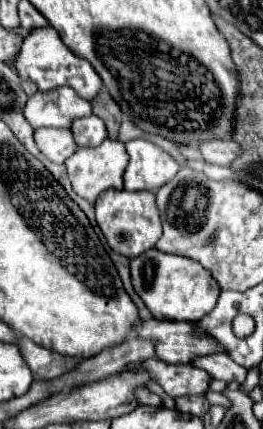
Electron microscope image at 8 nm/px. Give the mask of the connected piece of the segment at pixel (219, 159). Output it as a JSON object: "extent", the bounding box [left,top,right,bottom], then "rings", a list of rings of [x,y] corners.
{"extent":[199,139,241,167],"rings":[[[219,139],[219,141],[199,143],[199,151],[207,163],[229,167],[231,161],[241,153],[241,147],[231,139]]]}

